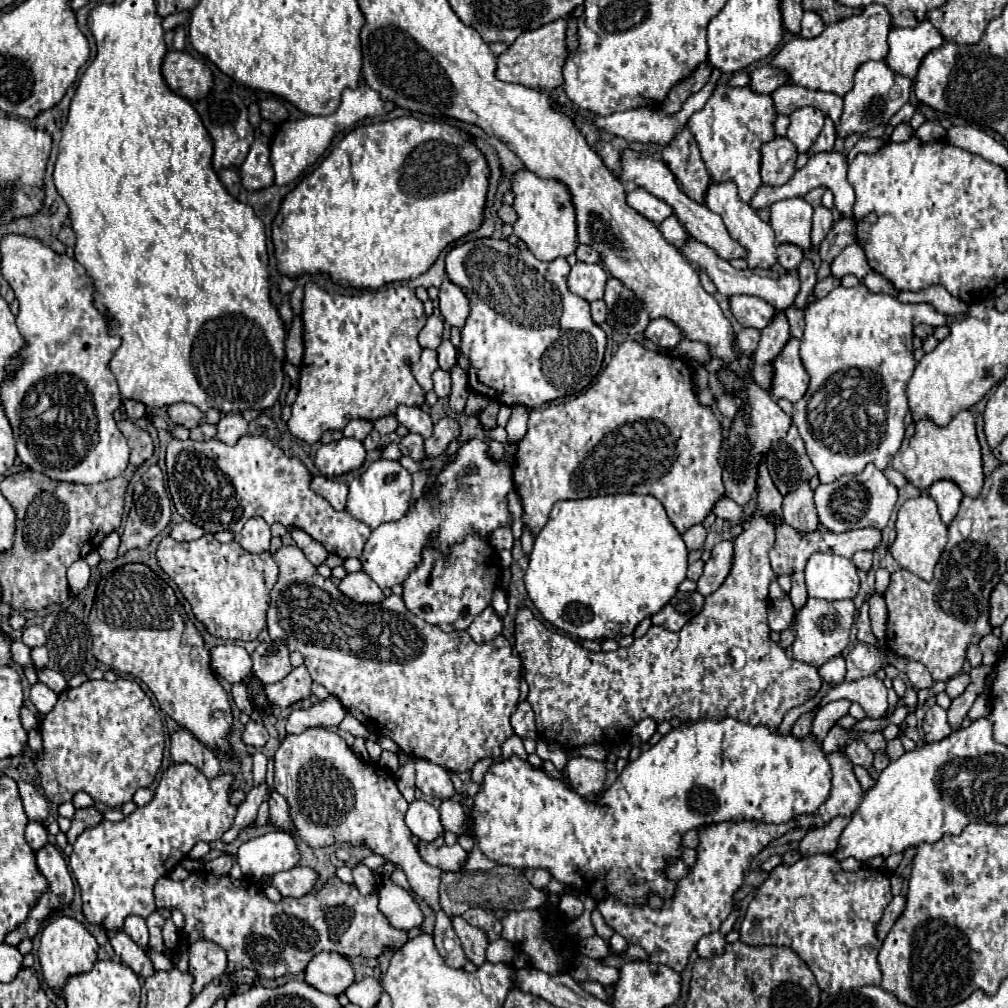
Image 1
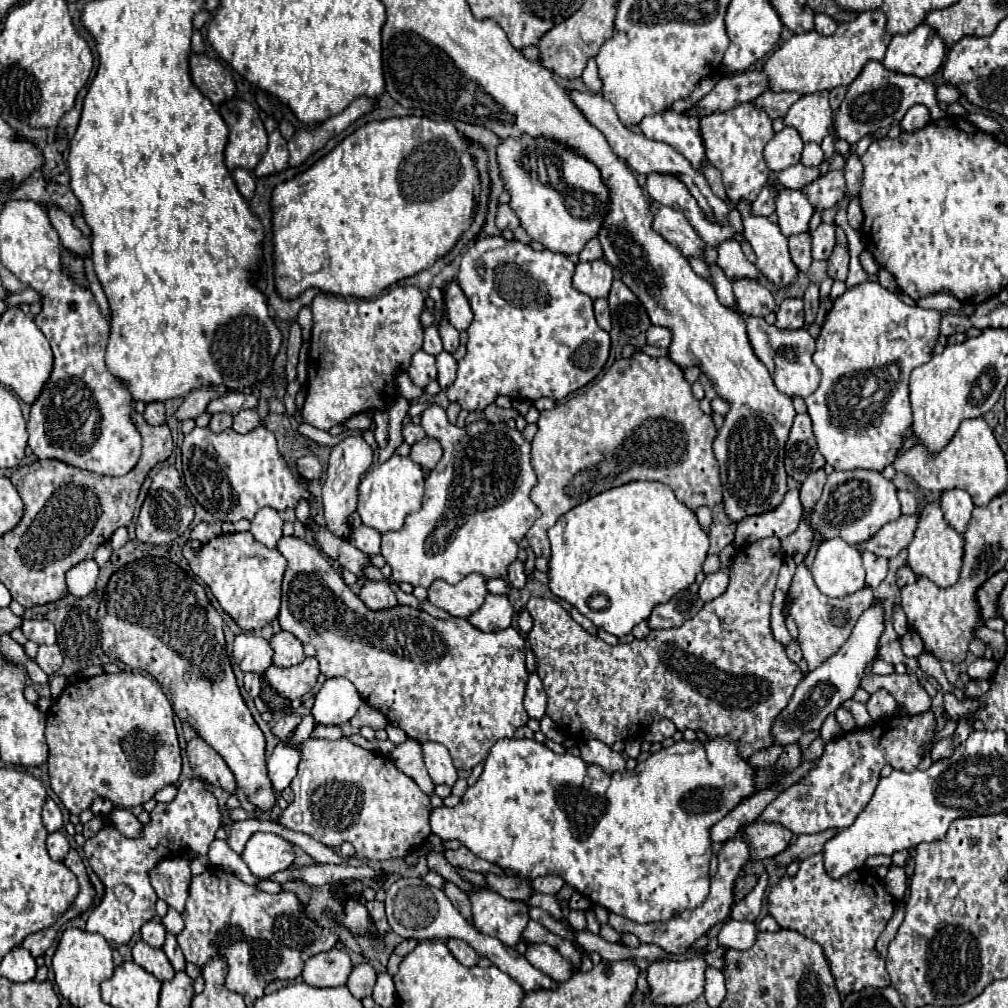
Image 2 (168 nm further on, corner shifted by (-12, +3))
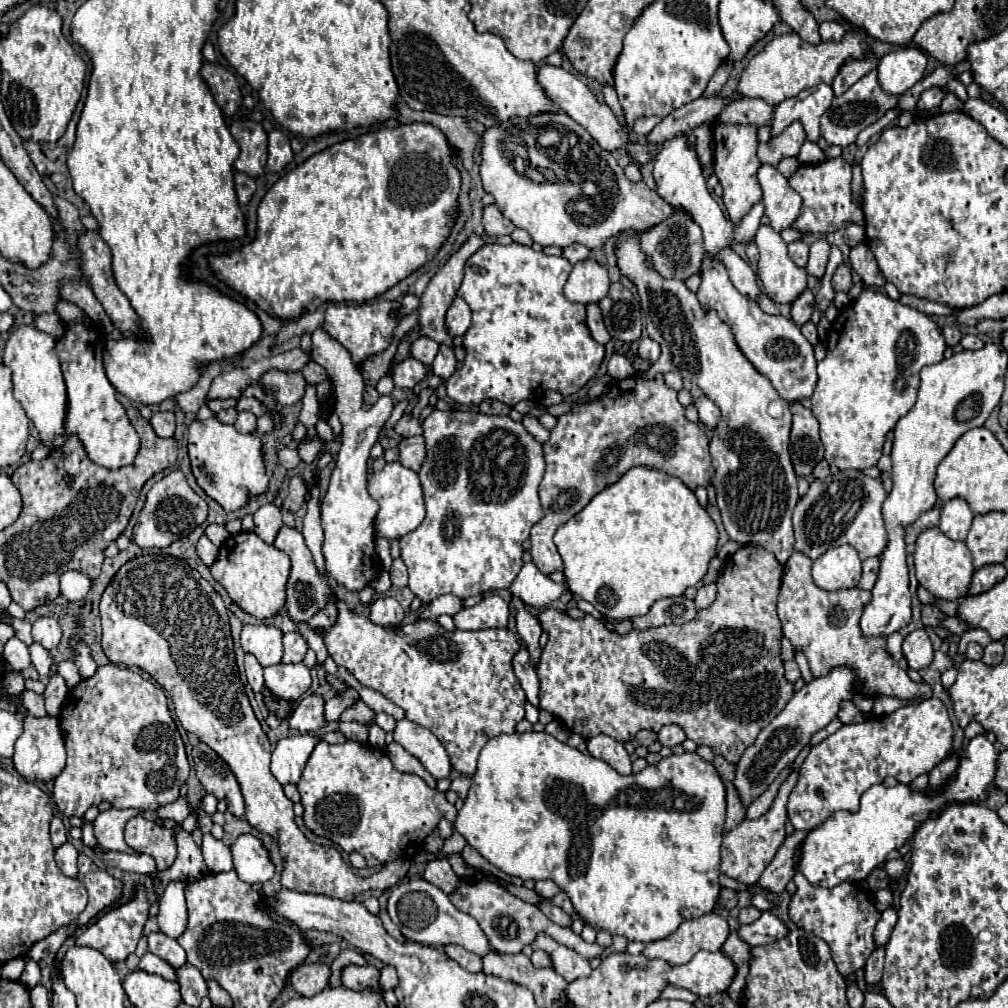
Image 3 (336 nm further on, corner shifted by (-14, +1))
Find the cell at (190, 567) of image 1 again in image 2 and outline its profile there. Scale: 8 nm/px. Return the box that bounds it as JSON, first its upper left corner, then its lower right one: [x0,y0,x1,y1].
[184,532,286,630]

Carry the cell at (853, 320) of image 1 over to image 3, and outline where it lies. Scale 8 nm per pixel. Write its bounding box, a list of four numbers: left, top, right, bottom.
[812,286,946,470]

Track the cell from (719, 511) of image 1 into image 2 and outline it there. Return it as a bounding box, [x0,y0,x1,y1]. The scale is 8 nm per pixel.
[736,490,802,546]

